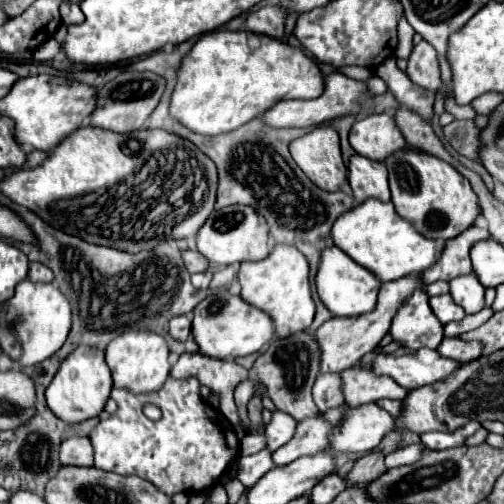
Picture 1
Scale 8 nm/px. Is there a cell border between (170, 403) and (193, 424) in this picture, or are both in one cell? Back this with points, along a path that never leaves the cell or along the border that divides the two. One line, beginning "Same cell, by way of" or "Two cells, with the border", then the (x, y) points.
Same cell, by way of (174, 408), (177, 422), (180, 430)

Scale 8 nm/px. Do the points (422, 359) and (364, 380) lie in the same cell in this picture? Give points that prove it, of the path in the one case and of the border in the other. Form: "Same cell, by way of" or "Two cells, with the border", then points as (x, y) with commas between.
Two cells, with the border (367, 366), (376, 375), (391, 377), (398, 385), (408, 389), (409, 392)

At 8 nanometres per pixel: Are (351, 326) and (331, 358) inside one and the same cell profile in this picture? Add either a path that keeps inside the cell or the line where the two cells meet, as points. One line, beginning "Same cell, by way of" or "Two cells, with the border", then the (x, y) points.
Same cell, by way of (336, 340)

